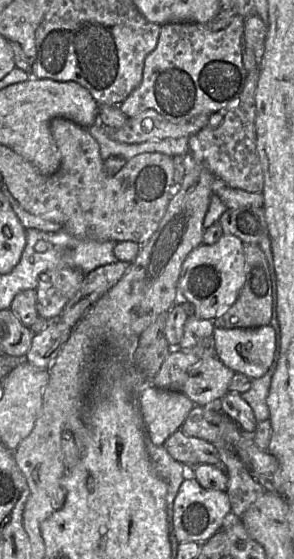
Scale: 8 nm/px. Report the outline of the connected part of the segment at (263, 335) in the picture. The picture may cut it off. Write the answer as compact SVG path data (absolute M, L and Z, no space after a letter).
M265 325L253 329L215 328L215 356L235 373L257 379L268 371L275 351L275 331Z

